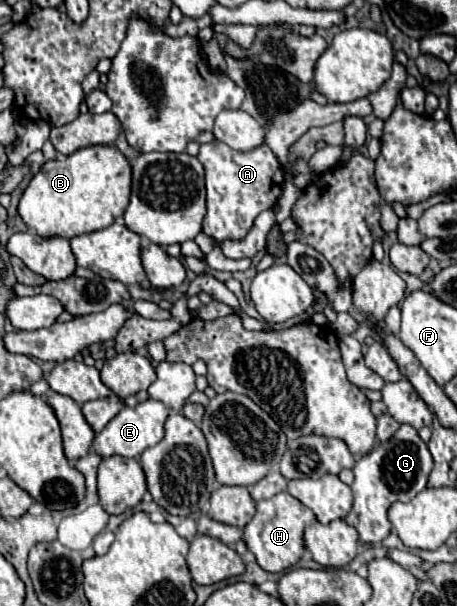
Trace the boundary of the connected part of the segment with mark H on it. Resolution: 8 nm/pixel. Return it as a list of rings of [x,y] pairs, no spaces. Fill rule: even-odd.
[[[287,491],[277,493],[273,499],[255,502],[255,517],[243,529],[243,541],[247,543],[247,549],[255,555],[259,567],[269,573],[281,573],[295,567],[303,553],[304,529],[316,521],[314,513],[303,503],[297,503],[297,499],[293,499],[293,495]]]

